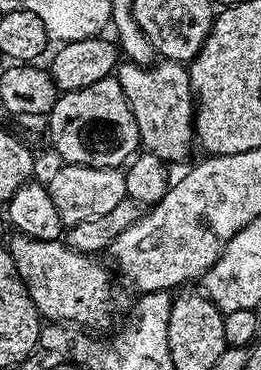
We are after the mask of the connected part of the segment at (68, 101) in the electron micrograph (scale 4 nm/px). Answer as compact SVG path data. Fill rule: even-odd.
M114 75L78 91L60 93L46 124L59 160L69 165L119 169L141 148L134 111L130 111L130 103L122 95L122 83Z

